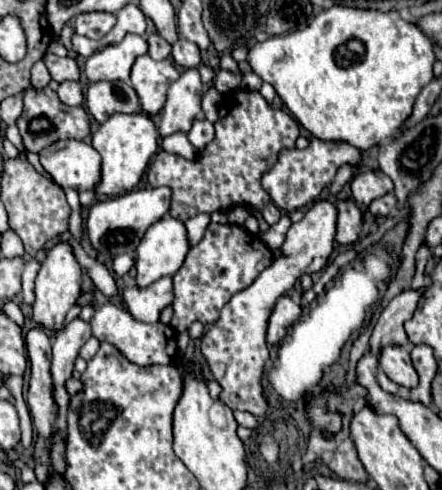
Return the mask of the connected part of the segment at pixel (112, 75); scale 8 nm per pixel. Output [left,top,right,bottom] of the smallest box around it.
[84,35,148,81]

